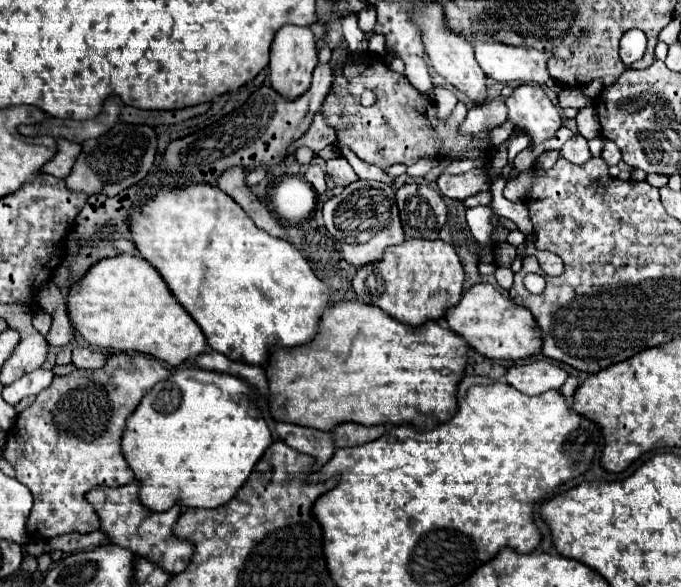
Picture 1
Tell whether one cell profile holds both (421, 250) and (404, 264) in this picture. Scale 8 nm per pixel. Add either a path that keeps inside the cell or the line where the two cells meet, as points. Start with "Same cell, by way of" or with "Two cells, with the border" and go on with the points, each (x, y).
Same cell, by way of (409, 252)

